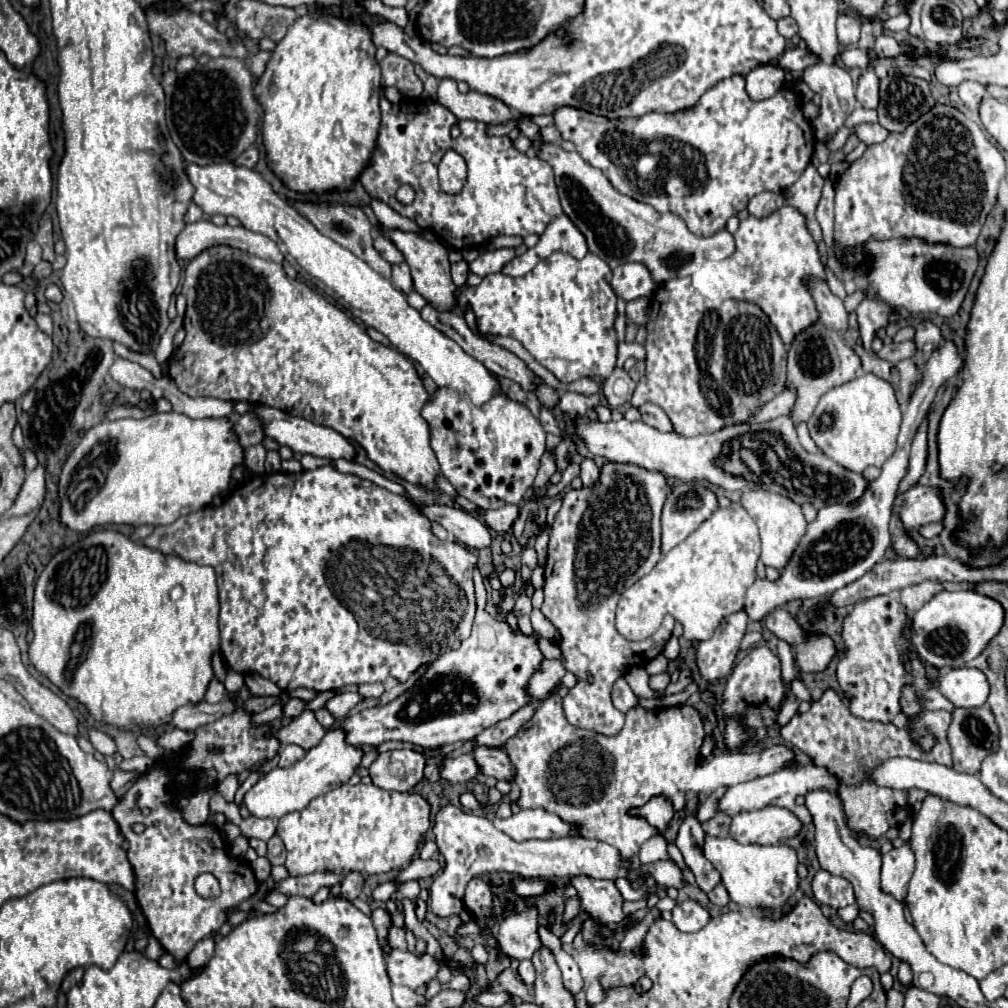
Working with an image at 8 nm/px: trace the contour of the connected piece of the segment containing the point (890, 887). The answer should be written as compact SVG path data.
M908 844L882 856L882 890L898 902L906 900L908 882L914 872L914 854Z

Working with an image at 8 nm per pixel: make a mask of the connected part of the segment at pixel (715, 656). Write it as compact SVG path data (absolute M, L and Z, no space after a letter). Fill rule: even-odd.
M744 610L730 614L728 618L724 618L724 622L718 626L710 640L698 644L696 666L706 682L714 684L730 674L736 654L740 650L742 636L746 632L746 622L748 616Z

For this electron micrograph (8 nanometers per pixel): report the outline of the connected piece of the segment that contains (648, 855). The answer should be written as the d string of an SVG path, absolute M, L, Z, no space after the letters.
M658 834L658 836L652 836L648 842L642 844L640 848L640 860L642 864L652 864L652 862L658 862L658 860L668 860L668 850L666 850L666 840Z

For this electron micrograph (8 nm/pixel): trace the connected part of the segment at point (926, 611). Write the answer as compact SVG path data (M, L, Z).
M942 590L912 614L912 646L916 654L934 668L960 668L988 646L1002 628L1002 622L1004 610L996 600L976 594L974 590Z

